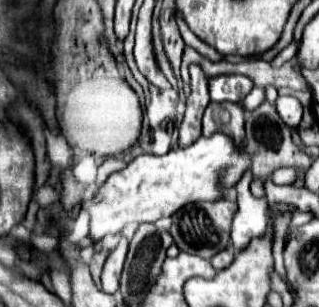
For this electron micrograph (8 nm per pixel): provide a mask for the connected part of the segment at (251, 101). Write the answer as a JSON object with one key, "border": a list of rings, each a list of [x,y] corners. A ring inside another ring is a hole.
{"border":[[[254,88],[244,100],[242,100],[242,106],[244,106],[244,110],[254,110],[260,102],[264,100],[264,90],[260,90],[260,88]]]}

